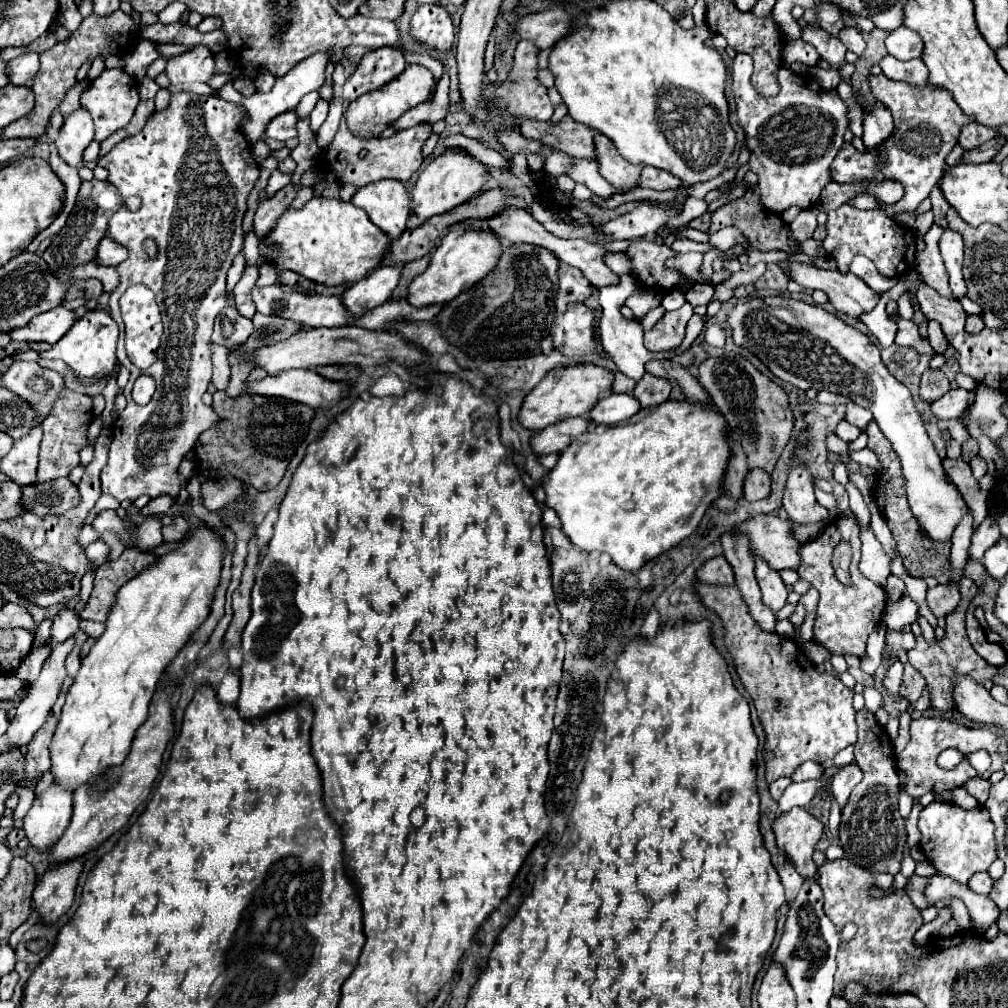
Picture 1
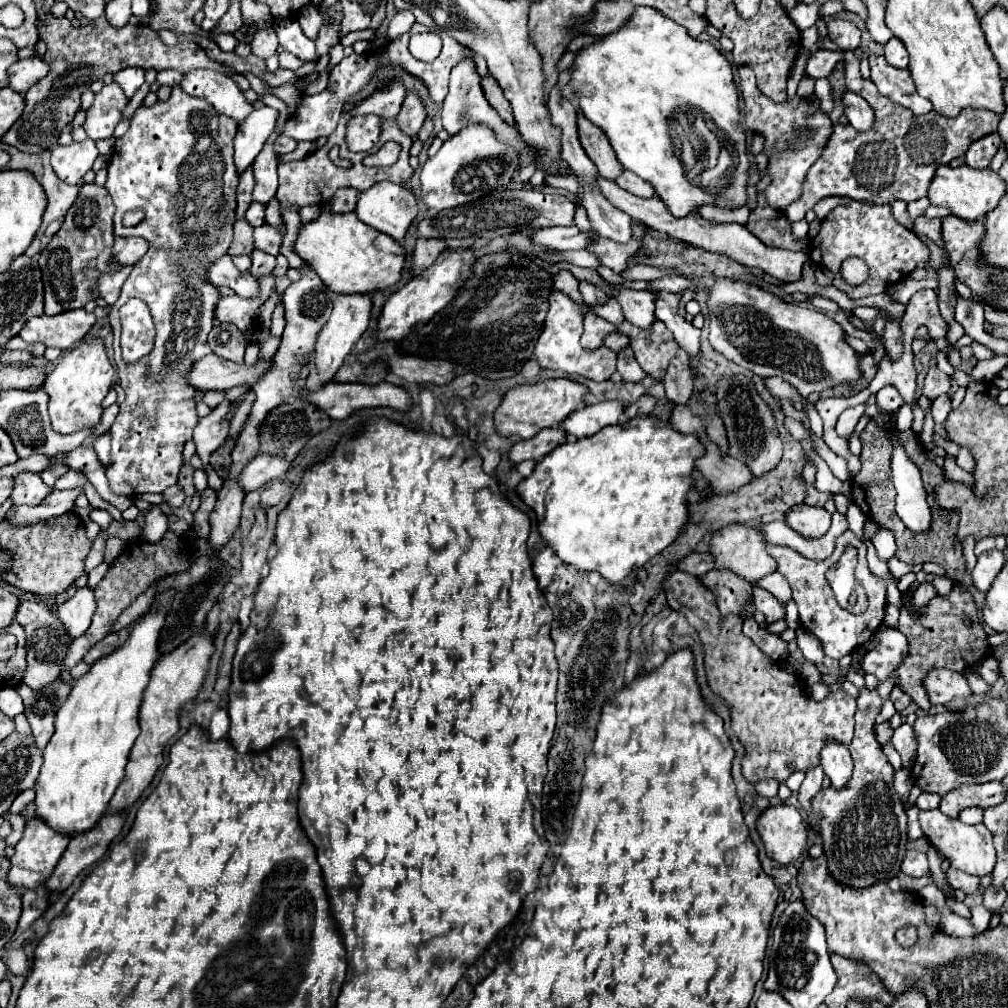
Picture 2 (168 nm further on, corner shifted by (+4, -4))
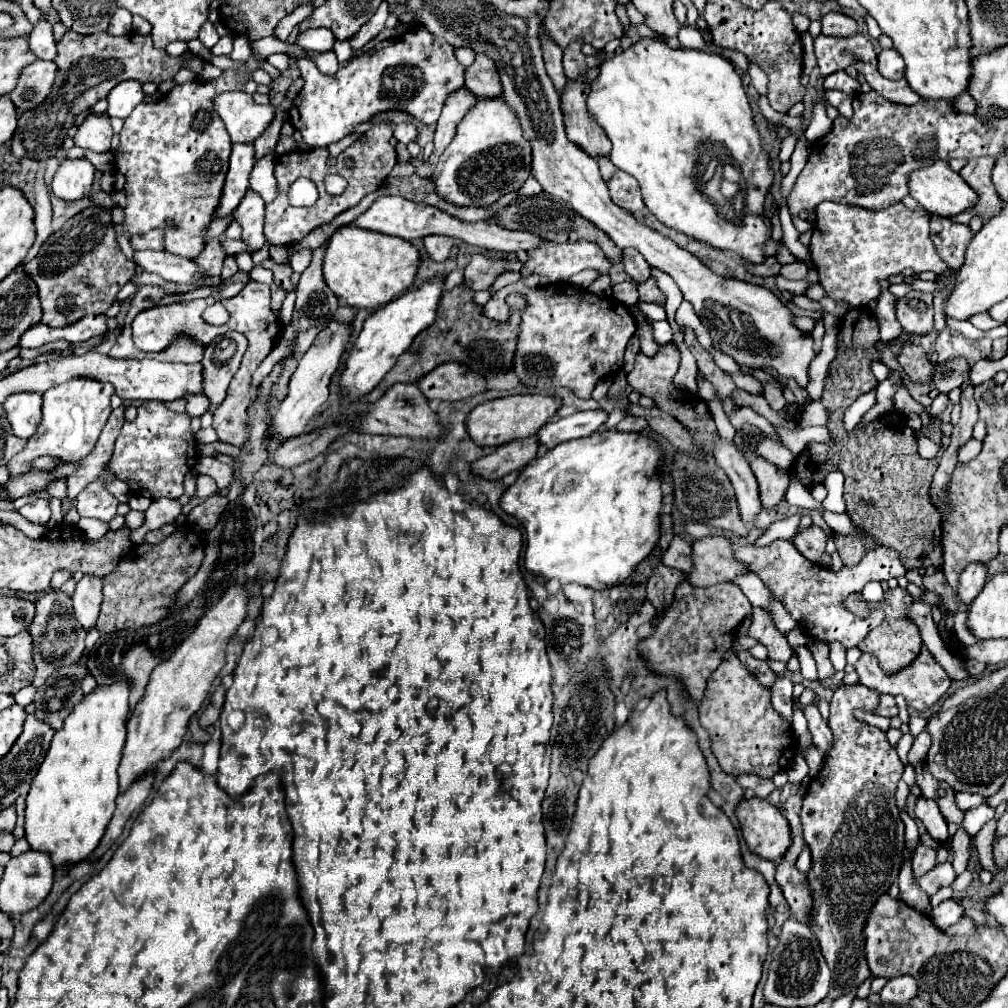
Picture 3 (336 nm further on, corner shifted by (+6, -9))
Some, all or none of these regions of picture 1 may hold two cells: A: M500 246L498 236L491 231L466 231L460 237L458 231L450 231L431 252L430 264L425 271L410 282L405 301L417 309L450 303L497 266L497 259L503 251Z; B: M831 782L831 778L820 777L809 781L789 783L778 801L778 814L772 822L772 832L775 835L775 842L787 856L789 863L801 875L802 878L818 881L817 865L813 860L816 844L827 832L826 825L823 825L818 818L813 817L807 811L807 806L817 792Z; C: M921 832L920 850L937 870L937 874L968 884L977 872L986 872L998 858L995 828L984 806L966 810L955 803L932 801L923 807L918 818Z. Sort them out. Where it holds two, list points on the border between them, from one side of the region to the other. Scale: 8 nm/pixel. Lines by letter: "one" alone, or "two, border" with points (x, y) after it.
A: one
B: two, border (806, 808), (793, 806), (786, 811), (778, 812)
C: one

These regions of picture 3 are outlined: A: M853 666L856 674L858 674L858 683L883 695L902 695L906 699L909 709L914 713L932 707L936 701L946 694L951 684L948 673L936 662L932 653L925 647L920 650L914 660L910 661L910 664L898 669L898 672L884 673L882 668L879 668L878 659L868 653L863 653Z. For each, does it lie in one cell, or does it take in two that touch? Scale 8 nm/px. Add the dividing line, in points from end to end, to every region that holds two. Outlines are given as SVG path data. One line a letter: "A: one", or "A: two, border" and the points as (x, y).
A: one

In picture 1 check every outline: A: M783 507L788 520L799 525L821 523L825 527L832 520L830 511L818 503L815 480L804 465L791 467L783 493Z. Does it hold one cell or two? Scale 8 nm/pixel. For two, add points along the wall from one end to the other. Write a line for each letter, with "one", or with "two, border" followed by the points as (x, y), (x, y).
A: one

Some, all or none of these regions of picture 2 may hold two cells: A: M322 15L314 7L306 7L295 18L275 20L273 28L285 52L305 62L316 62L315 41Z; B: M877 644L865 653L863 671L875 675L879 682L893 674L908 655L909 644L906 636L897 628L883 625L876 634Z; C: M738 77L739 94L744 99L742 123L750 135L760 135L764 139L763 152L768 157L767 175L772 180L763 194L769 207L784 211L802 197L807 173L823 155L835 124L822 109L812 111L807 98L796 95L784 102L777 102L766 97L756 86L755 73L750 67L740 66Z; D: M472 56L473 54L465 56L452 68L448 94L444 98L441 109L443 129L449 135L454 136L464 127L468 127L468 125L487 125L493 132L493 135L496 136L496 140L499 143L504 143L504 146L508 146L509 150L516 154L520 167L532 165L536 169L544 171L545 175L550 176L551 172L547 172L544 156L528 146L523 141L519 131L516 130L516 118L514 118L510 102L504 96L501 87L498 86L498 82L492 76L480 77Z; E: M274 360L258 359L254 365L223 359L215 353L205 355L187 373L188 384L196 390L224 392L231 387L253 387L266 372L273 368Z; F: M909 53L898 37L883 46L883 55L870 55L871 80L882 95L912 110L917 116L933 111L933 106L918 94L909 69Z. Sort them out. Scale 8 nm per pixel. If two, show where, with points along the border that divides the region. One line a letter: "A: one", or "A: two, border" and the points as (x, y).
A: two, border (296, 17), (301, 30), (314, 41)
B: one
C: one
D: two, border (483, 78), (481, 80), (481, 88), (487, 102), (514, 128)
E: one
F: two, border (883, 55), (885, 60), (896, 68), (906, 68)

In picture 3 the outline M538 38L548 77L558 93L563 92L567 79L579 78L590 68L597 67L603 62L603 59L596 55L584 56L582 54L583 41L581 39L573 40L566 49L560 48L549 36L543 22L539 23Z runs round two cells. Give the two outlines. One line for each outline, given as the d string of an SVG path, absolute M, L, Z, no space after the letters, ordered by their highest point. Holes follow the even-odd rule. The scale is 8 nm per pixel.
M543 22L539 23L538 38L548 77L552 80L558 93L562 93L567 82L563 68L563 48L560 48L556 41L549 36Z
M575 39L570 42L569 47L563 49L563 68L567 79L579 78L590 68L597 67L603 62L603 59L596 55L584 56L582 45L581 39Z

